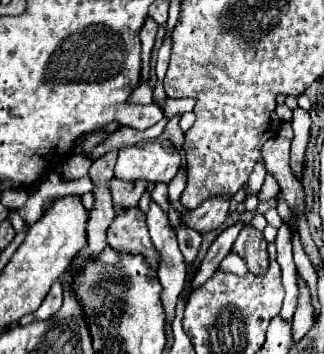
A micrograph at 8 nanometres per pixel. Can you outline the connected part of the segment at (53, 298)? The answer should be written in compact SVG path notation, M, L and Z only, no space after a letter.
M57 281L57 283L53 283L53 287L51 287L49 295L45 297L45 301L41 303L41 307L33 313L35 321L51 319L61 309L61 303L63 303L63 291L61 291L61 281Z

